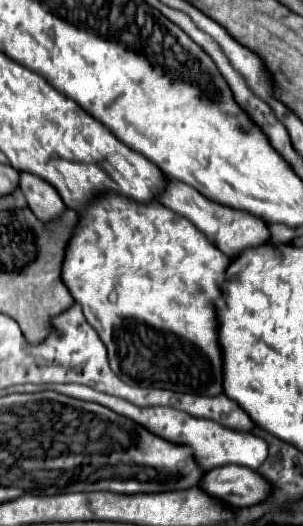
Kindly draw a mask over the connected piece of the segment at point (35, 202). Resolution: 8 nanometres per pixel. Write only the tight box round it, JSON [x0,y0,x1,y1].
[19,173,65,223]

